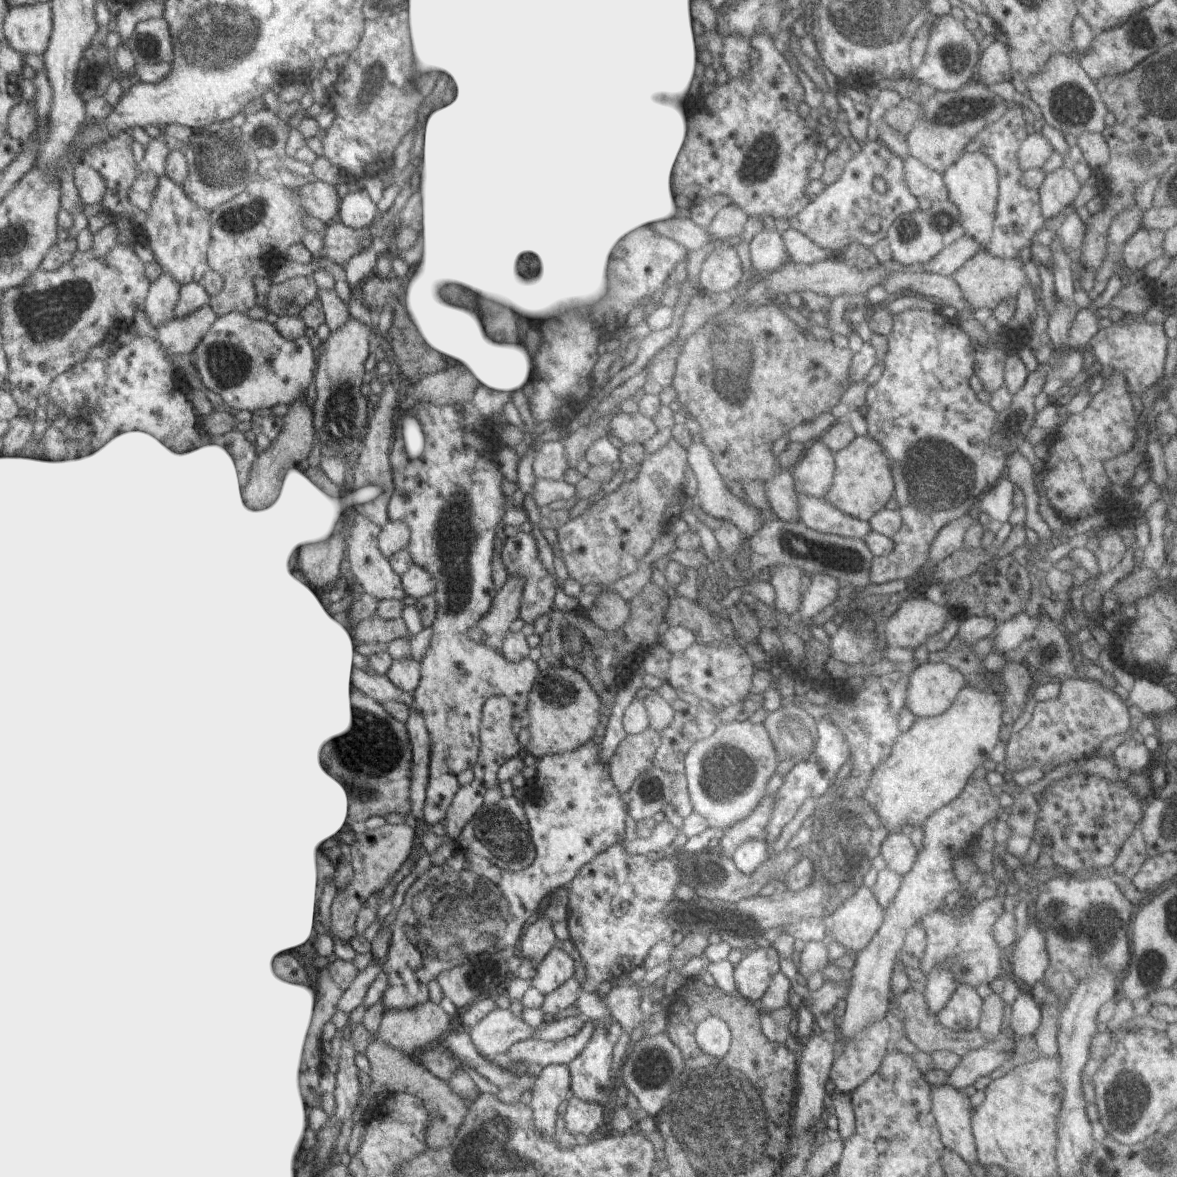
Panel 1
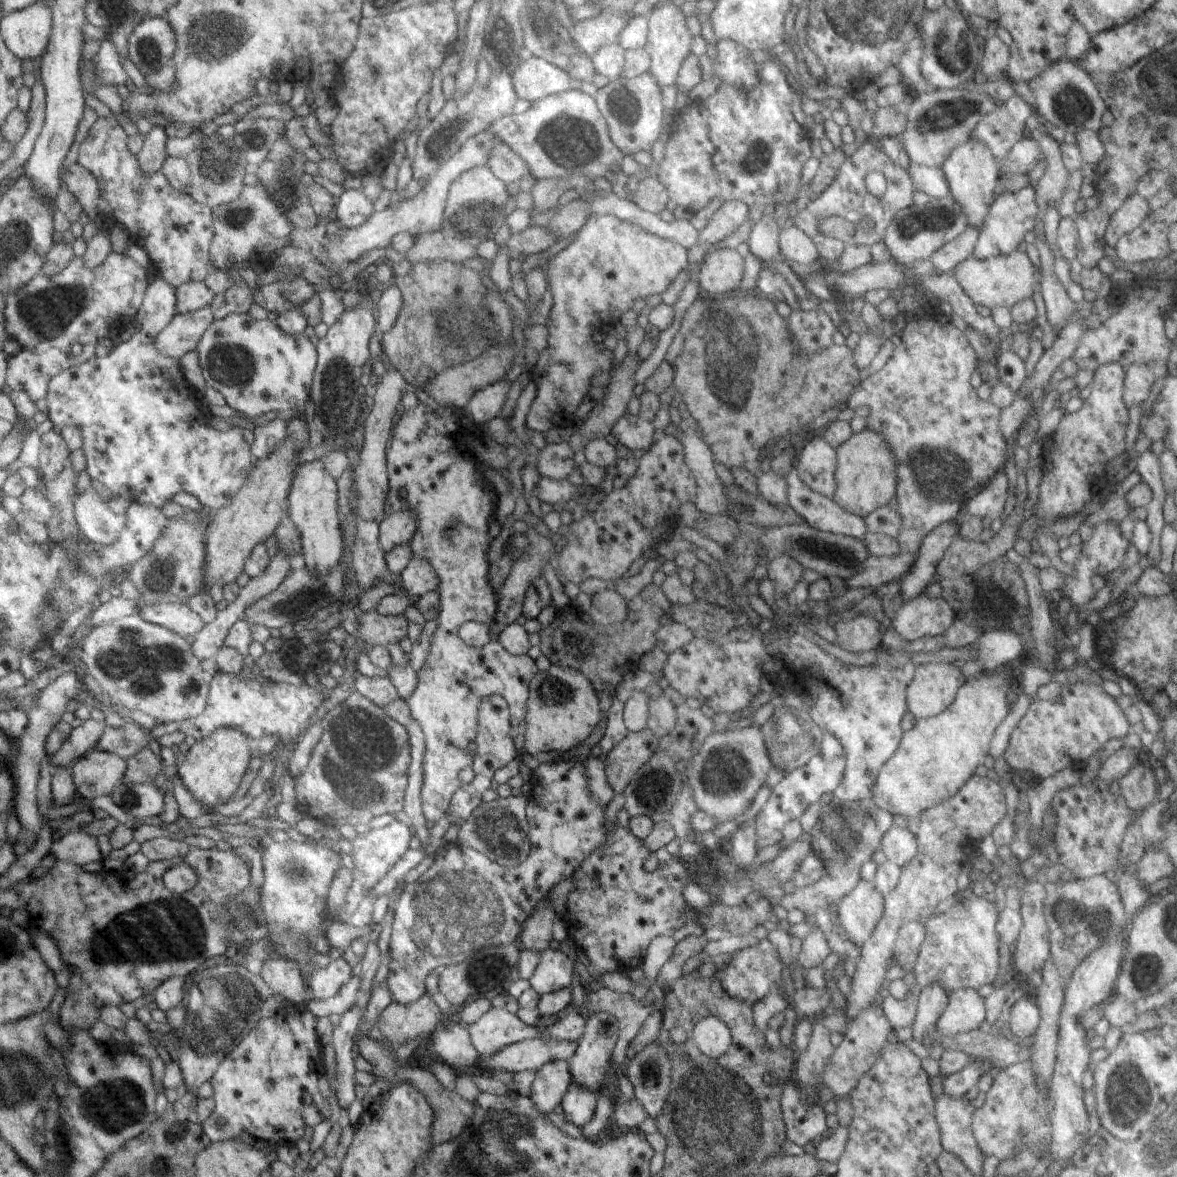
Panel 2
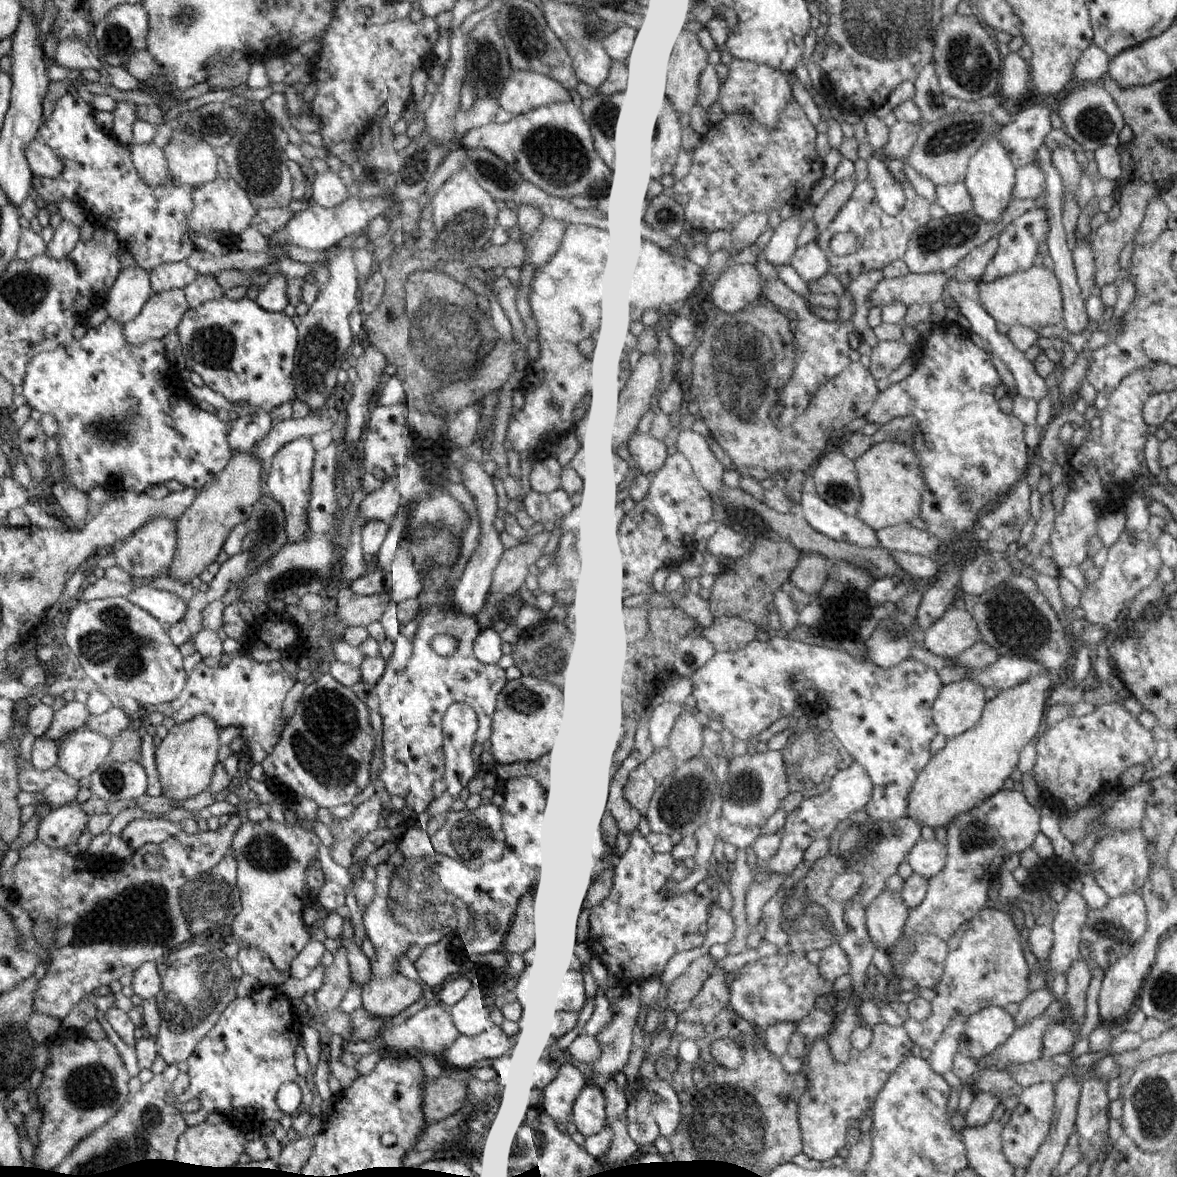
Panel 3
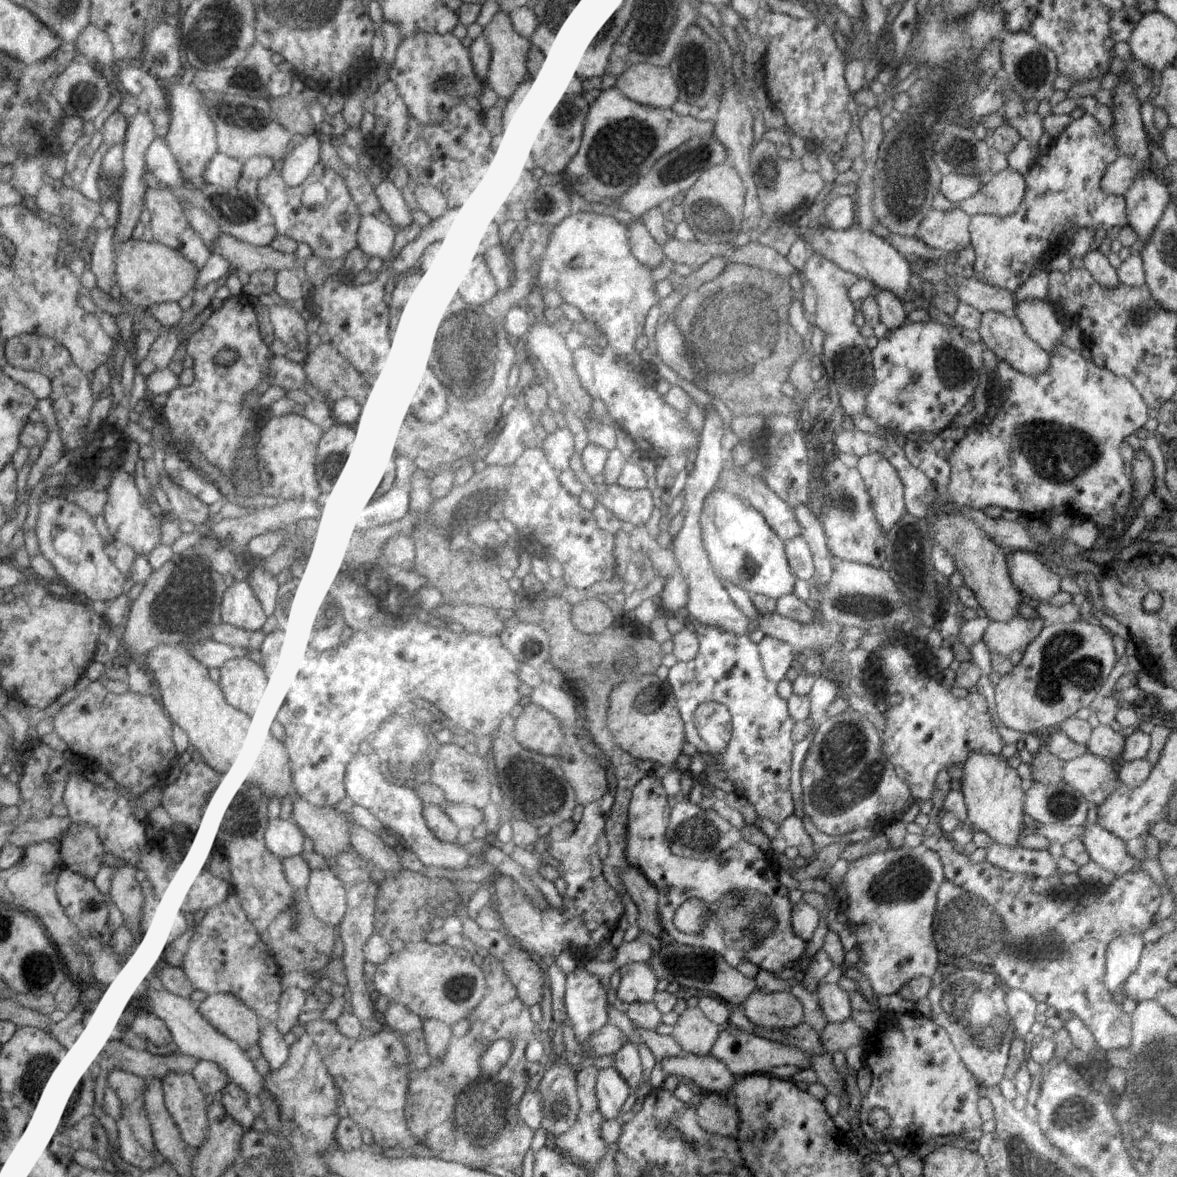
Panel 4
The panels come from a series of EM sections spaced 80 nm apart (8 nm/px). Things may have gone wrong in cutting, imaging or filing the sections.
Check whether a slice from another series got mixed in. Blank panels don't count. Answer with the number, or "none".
none

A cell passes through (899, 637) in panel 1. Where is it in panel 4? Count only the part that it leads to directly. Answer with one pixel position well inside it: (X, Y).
(241, 607)

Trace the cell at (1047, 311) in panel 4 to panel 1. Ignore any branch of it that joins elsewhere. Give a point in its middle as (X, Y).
(159, 305)

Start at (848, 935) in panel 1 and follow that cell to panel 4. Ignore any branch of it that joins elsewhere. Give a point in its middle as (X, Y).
(327, 894)

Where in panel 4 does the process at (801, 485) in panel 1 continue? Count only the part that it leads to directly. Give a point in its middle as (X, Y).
(339, 452)

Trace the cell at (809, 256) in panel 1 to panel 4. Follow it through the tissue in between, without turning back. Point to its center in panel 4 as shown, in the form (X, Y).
(376, 239)

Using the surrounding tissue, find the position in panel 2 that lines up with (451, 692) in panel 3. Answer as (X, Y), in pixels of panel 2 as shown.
(481, 681)

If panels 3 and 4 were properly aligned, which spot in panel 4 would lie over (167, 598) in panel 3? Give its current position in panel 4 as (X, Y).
(1010, 624)

